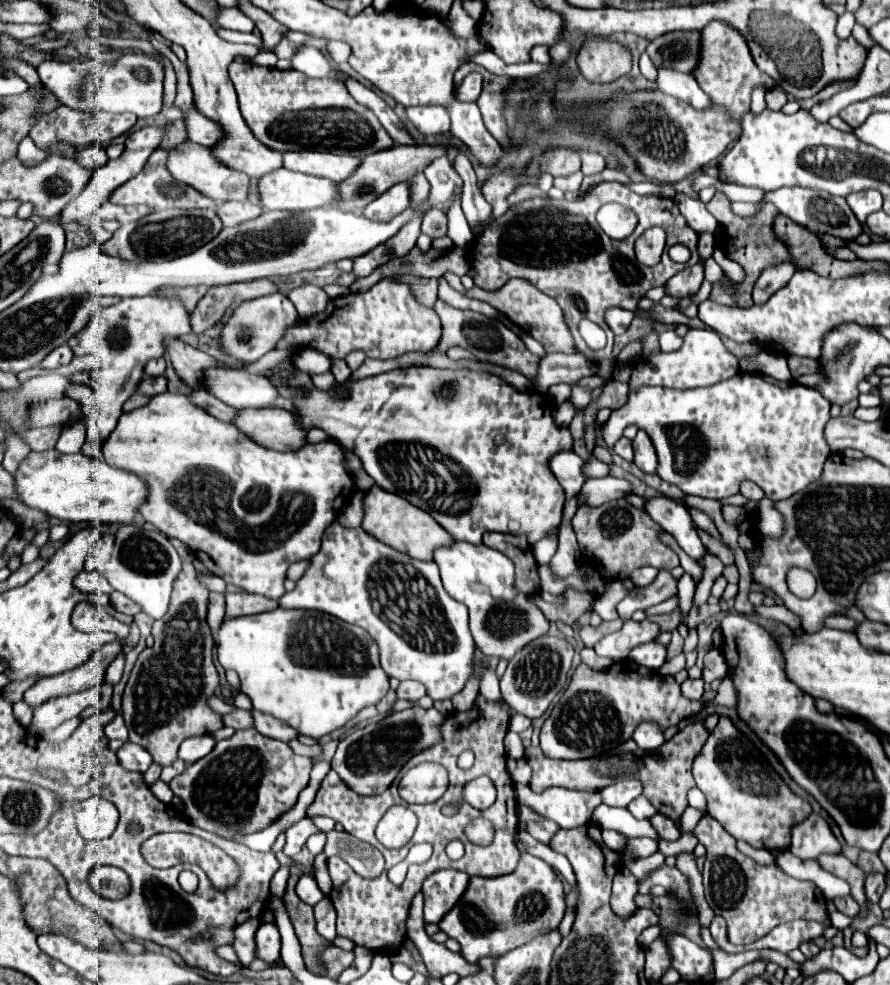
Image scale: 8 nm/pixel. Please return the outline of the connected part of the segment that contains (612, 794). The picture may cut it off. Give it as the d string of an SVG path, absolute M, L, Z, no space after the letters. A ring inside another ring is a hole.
M617 780L611 786L603 788L603 804L625 808L631 800L635 800L643 792L637 780Z

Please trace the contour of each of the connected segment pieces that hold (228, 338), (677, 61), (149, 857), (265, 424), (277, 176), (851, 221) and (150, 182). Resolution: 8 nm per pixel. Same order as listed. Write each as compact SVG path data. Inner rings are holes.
M275 292L269 296L247 300L233 312L229 322L223 326L221 344L231 356L249 364L249 362L259 360L265 352L273 350L277 346L277 342L283 338L285 330L297 322L299 322L299 314L297 314L293 302L285 294Z
M669 32L649 42L647 54L655 66L691 74L699 62L699 32Z
M171 832L171 834L155 834L151 836L143 848L141 848L145 860L151 864L151 866L159 866L159 869L170 868L178 862L195 862L199 864L209 880L215 884L217 890L225 890L229 886L235 885L235 880L239 878L239 868L223 850L219 850L217 846L193 836L193 834L183 834L183 832Z
M245 408L237 410L233 424L253 442L287 452L305 444L305 430L297 416L281 408Z
M277 168L257 182L263 210L311 210L327 206L335 198L335 184L327 178Z
M781 188L781 190L767 192L765 202L775 204L783 216L791 218L793 222L797 222L799 226L803 226L807 230L825 232L825 234L831 234L831 236L847 240L847 242L855 240L863 232L863 226L859 224L859 220L847 206L845 198L829 196L827 192L815 192L815 190L807 190L807 188Z
M155 150L147 164L143 166L143 172L139 172L139 176L133 176L131 180L127 180L127 184L121 184L119 188L115 188L115 192L111 192L109 202L111 204L119 204L119 206L131 206L131 204L149 204L155 210L165 210L165 208L215 208L213 200L207 200L203 196L199 196L199 192L193 192L193 188L187 188L187 184L177 184L175 180L171 180L167 168L165 168L165 158L167 152L165 150Z

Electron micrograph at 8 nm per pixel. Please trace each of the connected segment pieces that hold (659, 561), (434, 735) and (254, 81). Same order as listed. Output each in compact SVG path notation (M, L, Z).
M623 498L611 500L599 508L579 508L571 520L571 526L575 530L581 552L597 560L615 578L629 578L633 570L643 566L653 566L657 570L671 570L679 566L679 556L659 540L663 532L661 526L655 524L645 510L631 506Z
M413 706L403 712L395 712L377 724L367 724L365 728L347 734L337 746L331 768L353 792L359 792L361 796L381 794L391 786L397 772L411 756L439 742L439 726L443 720L445 716L435 708L423 710Z
M231 64L229 76L233 78L233 86L239 96L239 108L249 124L251 132L257 140L277 152L287 150L317 150L317 152L333 152L333 154L351 154L351 156L367 156L385 148L393 148L395 142L387 134L387 130L379 124L379 120L369 112L363 104L355 102L349 94L347 86L333 78L309 78L297 70L277 70L263 68L255 64Z

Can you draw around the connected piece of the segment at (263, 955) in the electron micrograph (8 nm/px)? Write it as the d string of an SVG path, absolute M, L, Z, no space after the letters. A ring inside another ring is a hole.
M261 924L255 932L255 958L273 964L279 958L281 936L275 924Z

